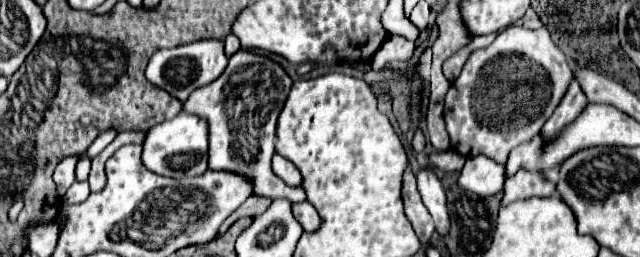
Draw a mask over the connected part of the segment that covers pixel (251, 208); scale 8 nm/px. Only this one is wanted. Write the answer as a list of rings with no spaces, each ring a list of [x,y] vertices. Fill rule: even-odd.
[[[252,195],[250,199],[246,199],[222,225],[220,225],[220,233],[224,233],[234,221],[238,221],[240,217],[246,217],[246,215],[250,215],[250,217],[258,217],[260,213],[264,213],[266,209],[268,209],[268,205],[272,203],[272,199],[268,199],[268,197],[262,197],[262,195]]]

